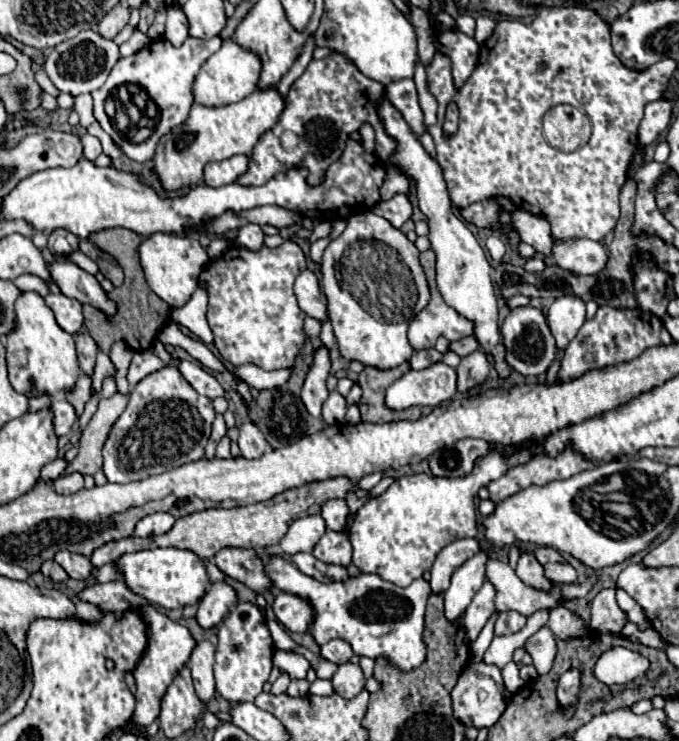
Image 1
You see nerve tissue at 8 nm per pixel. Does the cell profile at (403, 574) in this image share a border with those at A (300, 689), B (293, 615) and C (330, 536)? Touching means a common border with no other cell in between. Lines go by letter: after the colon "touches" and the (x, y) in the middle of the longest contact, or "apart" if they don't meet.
A: apart
B: apart
C: touches (351, 547)

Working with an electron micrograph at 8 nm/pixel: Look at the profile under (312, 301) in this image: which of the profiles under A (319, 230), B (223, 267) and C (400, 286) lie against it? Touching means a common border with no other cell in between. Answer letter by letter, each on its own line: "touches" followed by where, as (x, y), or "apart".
A: apart
B: touches (295, 294)
C: touches (324, 299)

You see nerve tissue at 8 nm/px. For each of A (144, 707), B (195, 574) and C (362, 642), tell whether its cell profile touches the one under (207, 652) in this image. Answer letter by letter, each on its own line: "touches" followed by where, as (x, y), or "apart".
A: touches (190, 652)
B: apart
C: apart

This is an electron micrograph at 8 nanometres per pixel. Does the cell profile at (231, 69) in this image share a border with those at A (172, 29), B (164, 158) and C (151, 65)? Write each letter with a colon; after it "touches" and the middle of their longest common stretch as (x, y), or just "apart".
A: apart
B: touches (225, 104)
C: touches (200, 69)

